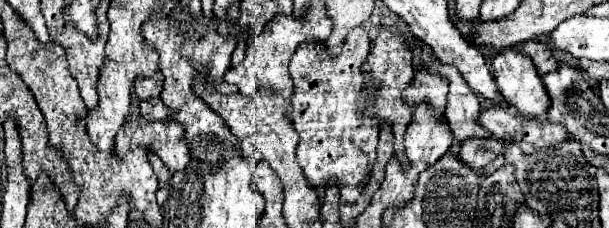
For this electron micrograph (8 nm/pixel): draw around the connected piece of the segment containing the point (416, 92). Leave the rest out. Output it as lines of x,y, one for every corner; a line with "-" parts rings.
418,71
410,83
410,87
404,91
404,101
410,107
416,107
420,103
428,103
444,115
446,111
446,95
448,95
448,79
442,75
428,75
424,71

